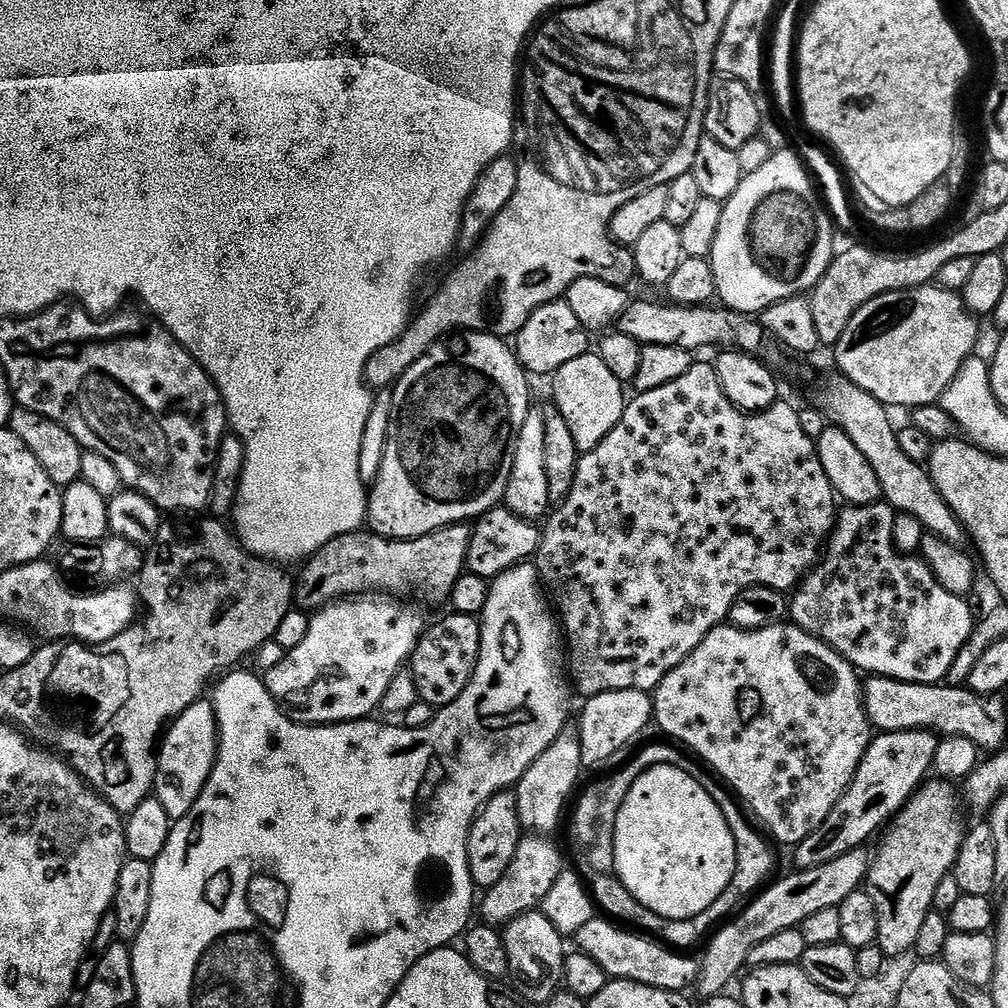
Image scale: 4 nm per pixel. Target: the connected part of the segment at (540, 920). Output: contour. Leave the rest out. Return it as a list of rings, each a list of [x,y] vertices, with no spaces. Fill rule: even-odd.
[[[540,910],[522,914],[509,924],[503,925],[502,935],[508,959],[508,976],[516,983],[515,991],[519,999],[525,1005],[546,1006],[552,995],[561,987],[564,978],[565,937],[560,935]]]

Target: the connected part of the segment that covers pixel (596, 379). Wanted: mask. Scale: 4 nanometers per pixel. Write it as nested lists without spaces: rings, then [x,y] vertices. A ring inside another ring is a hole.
[[[589,350],[574,358],[574,362],[566,362],[566,366],[562,366],[551,377],[550,383],[551,399],[566,420],[570,434],[574,434],[576,448],[581,454],[594,450],[594,446],[598,446],[598,442],[602,442],[602,438],[606,438],[606,434],[618,426],[624,413],[626,388],[595,351]]]

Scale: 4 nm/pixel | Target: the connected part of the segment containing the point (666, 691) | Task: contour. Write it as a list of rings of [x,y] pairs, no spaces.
[[[791,622],[749,632],[721,626],[710,630],[698,650],[662,678],[654,693],[654,720],[666,735],[673,736],[668,738],[681,745],[688,740],[688,732],[720,732],[720,768],[716,772],[754,816],[756,811],[755,819],[773,837],[795,846],[830,818],[830,810],[846,794],[874,739],[859,678],[846,658]]]

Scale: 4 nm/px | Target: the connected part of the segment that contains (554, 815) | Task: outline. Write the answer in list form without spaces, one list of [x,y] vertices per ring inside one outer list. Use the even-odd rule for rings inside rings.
[[[572,726],[564,728],[558,734],[558,738],[554,738],[554,742],[550,742],[550,746],[542,750],[542,754],[534,757],[530,770],[526,770],[526,774],[522,774],[522,778],[516,784],[514,795],[521,829],[532,834],[552,834],[548,832],[559,826],[560,815],[563,814],[564,807],[565,812],[569,807],[577,791],[576,783],[580,780],[580,768],[584,767],[579,731]]]

